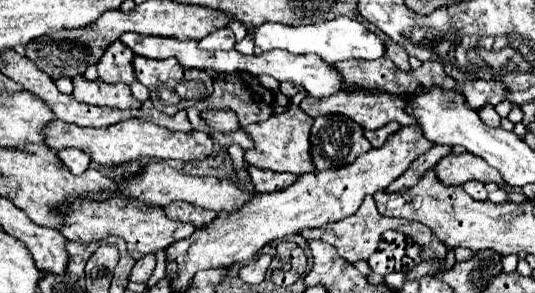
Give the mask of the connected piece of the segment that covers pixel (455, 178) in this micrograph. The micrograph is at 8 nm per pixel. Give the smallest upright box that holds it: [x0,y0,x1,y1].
[435,153,509,189]

